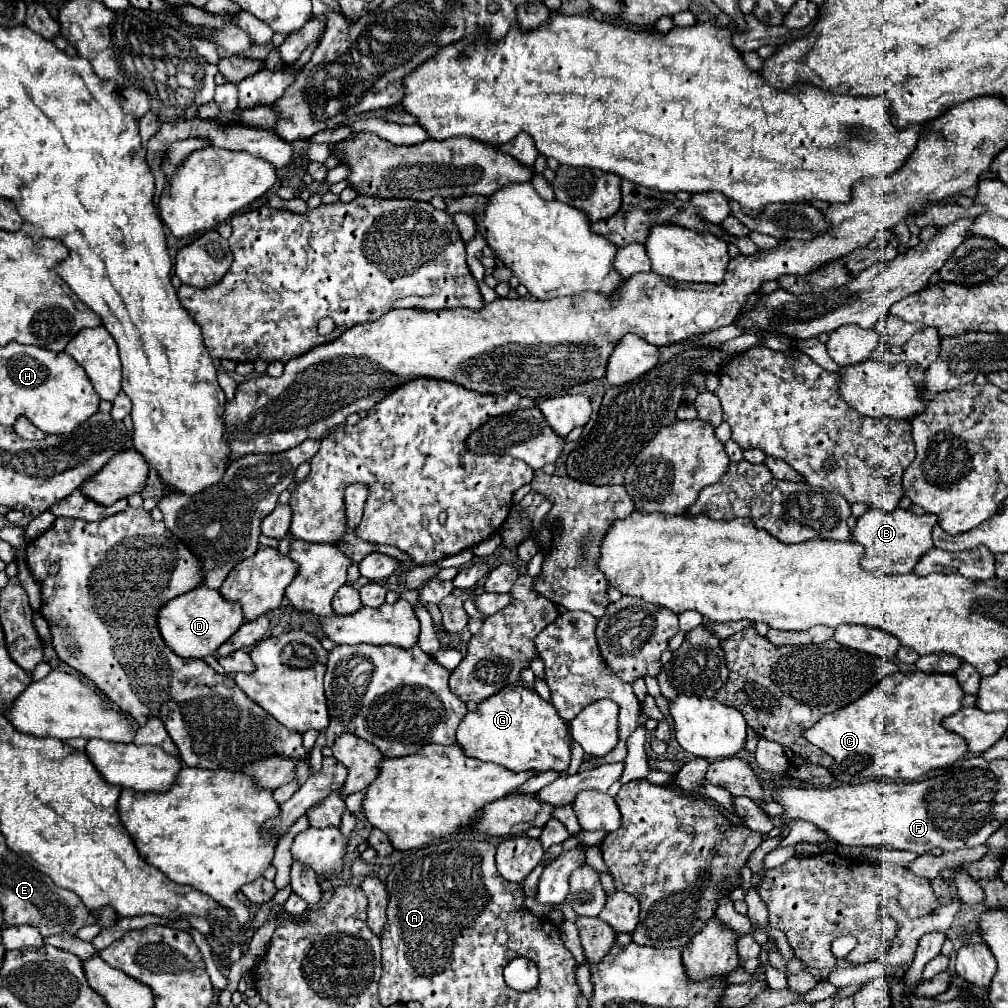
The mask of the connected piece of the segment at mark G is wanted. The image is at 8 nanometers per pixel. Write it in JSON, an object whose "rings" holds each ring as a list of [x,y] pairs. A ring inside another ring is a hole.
{"rings":[[[506,687],[492,697],[484,699],[476,711],[466,713],[462,719],[456,741],[470,757],[480,761],[498,763],[510,771],[566,771],[570,765],[572,735],[568,723],[558,715],[550,701],[544,701],[534,689]]]}

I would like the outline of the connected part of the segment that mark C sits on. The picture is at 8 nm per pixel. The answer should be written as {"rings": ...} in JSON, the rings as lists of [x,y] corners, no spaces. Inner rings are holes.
{"rings":[[[898,671],[884,677],[858,701],[824,715],[804,737],[834,757],[832,775],[840,783],[856,785],[866,779],[916,781],[928,771],[952,765],[968,753],[966,739],[942,725],[944,717],[962,709],[962,699],[964,691],[954,675]]]}

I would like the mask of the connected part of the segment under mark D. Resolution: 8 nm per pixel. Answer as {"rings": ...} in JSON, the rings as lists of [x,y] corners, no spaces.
{"rings":[[[196,587],[190,593],[178,595],[158,615],[158,625],[166,645],[184,659],[204,659],[206,655],[214,655],[216,649],[230,639],[242,625],[242,605],[226,601],[220,591],[208,587]]]}

